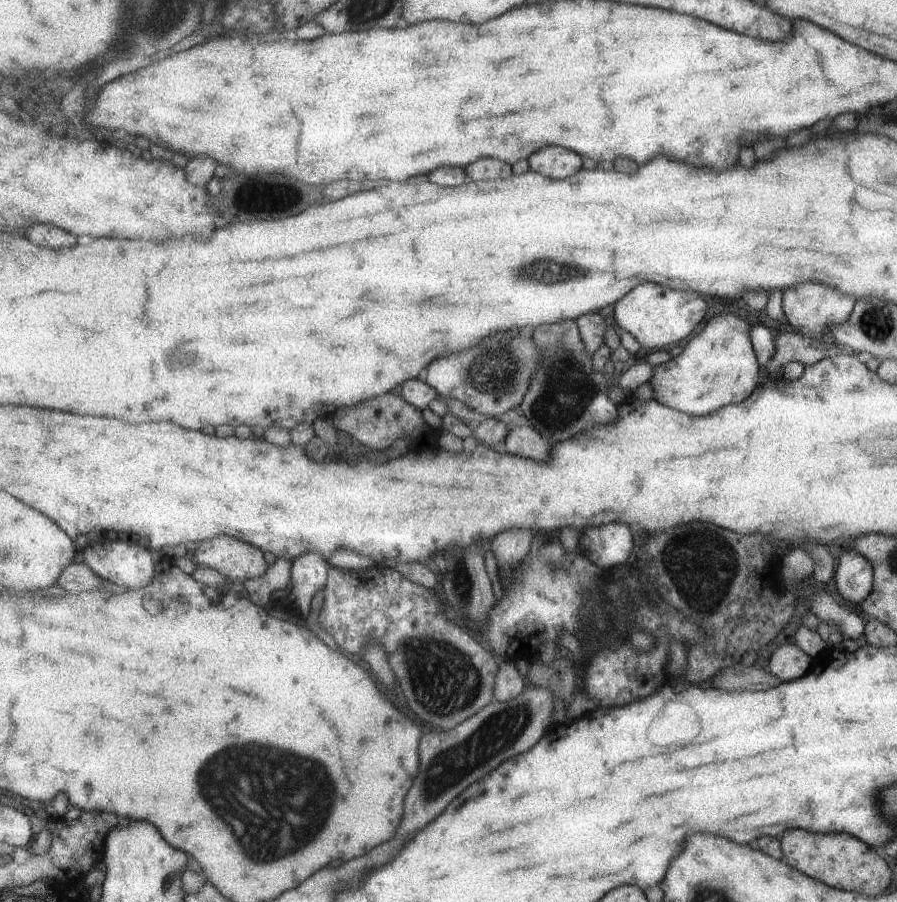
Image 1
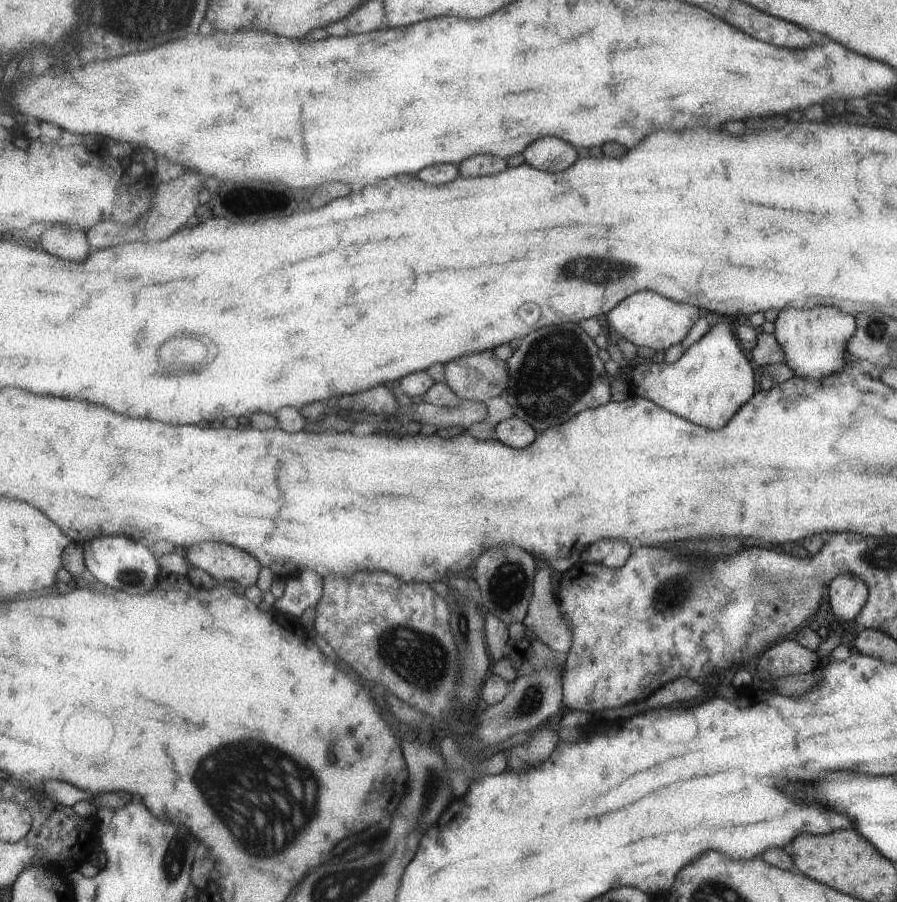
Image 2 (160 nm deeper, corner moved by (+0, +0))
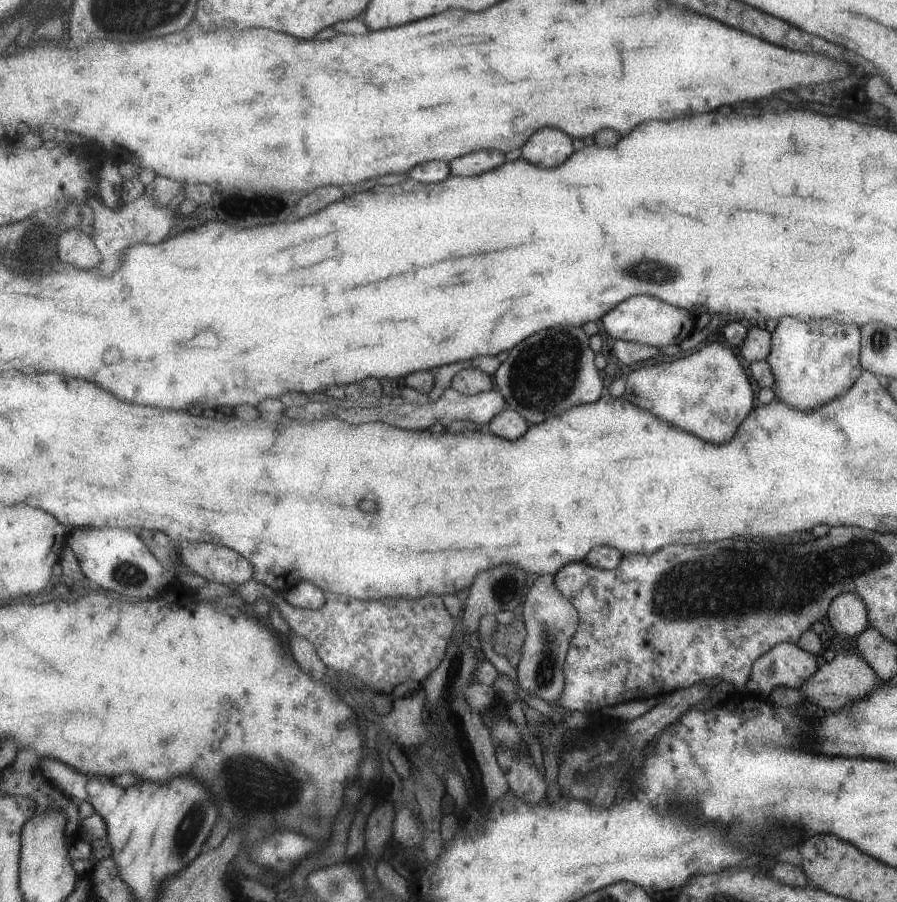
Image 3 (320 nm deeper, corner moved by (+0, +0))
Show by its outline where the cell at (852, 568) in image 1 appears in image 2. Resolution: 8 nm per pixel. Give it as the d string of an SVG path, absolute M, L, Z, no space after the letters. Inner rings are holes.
M845 572L833 578L827 588L831 612L839 622L855 620L868 598L868 589L864 582Z

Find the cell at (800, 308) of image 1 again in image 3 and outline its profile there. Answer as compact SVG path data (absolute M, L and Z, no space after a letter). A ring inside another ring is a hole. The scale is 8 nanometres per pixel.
M791 317L778 319L770 333L770 349L765 360L775 382L775 398L795 410L813 410L851 390L860 378L860 327L841 324L831 319L797 320Z

